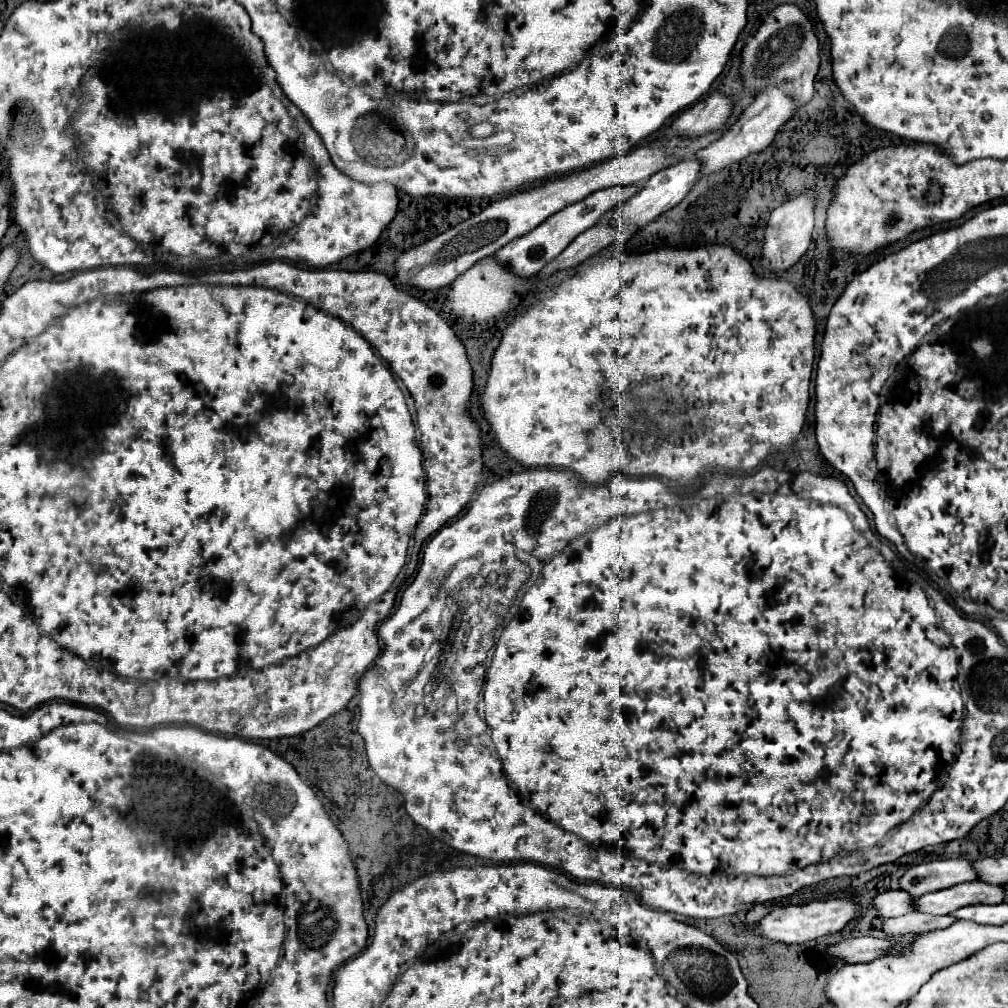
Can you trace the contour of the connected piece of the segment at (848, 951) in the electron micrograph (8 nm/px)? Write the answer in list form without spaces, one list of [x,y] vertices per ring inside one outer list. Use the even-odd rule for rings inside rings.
[[[851,938],[851,940],[843,940],[835,946],[829,946],[829,954],[839,956],[843,960],[847,960],[849,964],[857,964],[857,962],[869,962],[875,958],[881,958],[885,954],[889,954],[889,950],[895,946],[895,940],[891,938]]]

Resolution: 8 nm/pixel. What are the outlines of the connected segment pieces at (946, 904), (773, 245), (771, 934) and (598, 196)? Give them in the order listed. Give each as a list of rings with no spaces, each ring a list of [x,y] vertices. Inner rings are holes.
[[[969,882],[945,888],[941,892],[931,892],[927,896],[915,898],[921,912],[927,914],[953,914],[955,910],[971,904],[1001,904],[1005,900],[1005,886],[987,882]]]
[[[811,188],[771,212],[767,232],[765,232],[765,246],[763,246],[763,260],[761,260],[763,268],[787,270],[805,254],[805,250],[809,248],[809,236],[813,230],[815,204],[817,204],[817,192],[815,192],[815,188]]]
[[[841,898],[841,900],[815,900],[803,906],[787,906],[787,908],[775,908],[771,914],[767,914],[759,926],[757,934],[775,942],[785,942],[785,944],[803,944],[809,940],[817,940],[821,936],[837,934],[841,932],[857,914],[861,906],[855,902],[855,898]]]
[[[613,186],[613,188],[605,188],[599,192],[589,194],[585,200],[563,208],[561,212],[553,214],[549,220],[545,220],[543,224],[537,226],[537,230],[527,232],[525,236],[519,236],[517,240],[513,240],[511,244],[505,244],[505,248],[501,248],[499,252],[495,252],[495,260],[499,258],[501,264],[505,264],[507,268],[513,268],[513,272],[517,272],[519,276],[531,276],[537,274],[539,270],[545,268],[545,264],[549,264],[551,260],[555,260],[581,232],[585,232],[587,228],[591,228],[593,224],[597,224],[605,214],[609,214],[611,210],[615,210],[619,204],[627,202],[631,196],[635,196],[641,188],[639,186]]]

